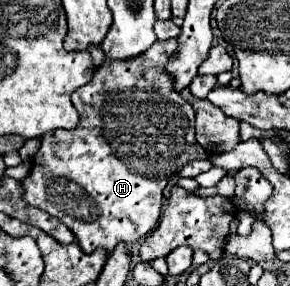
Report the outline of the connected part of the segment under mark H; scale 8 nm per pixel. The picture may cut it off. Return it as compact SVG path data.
M177 39L155 41L145 55L129 63L103 63L93 79L71 95L73 107L79 113L79 125L73 131L57 129L41 137L41 147L33 157L31 171L21 181L21 197L31 207L43 209L63 221L73 231L83 251L93 251L97 247L113 251L117 243L125 243L127 249L131 249L135 241L157 227L163 189L169 177L177 175L189 161L207 159L207 153L195 141L195 111L173 91L173 79L165 75L165 63L175 51Z

